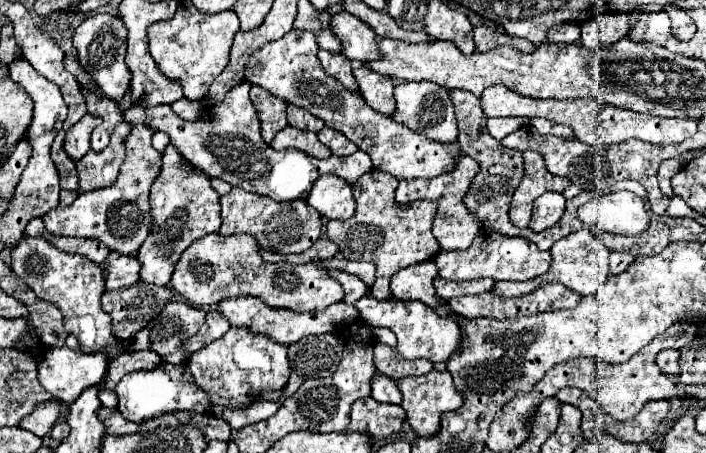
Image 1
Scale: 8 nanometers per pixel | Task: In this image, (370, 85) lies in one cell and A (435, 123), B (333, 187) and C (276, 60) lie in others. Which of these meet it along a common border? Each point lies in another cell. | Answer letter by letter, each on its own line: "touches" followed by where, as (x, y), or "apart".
A: touches (394, 99)
B: apart
C: touches (371, 107)

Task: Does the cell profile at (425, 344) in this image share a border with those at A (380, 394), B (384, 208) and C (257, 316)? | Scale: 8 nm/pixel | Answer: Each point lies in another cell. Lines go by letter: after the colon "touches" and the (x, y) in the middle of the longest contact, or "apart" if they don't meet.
A: apart
B: touches (377, 299)
C: touches (357, 310)

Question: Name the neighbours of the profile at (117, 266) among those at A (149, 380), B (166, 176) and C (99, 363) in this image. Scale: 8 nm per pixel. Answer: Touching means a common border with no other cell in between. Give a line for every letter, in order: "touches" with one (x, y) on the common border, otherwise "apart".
A: apart
B: touches (140, 265)
C: apart

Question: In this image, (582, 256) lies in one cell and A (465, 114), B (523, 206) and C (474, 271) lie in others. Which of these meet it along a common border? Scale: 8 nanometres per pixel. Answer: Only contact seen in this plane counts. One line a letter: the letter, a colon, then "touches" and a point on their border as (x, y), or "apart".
A: touches (566, 236)
B: apart
C: touches (532, 278)

